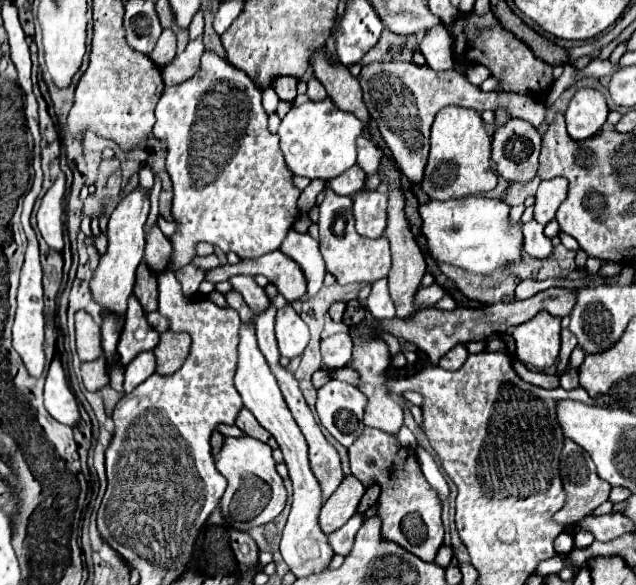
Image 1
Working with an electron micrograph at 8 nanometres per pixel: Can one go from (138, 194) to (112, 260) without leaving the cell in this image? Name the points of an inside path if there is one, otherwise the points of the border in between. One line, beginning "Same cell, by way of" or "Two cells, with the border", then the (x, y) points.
Same cell, by way of (128, 230)

